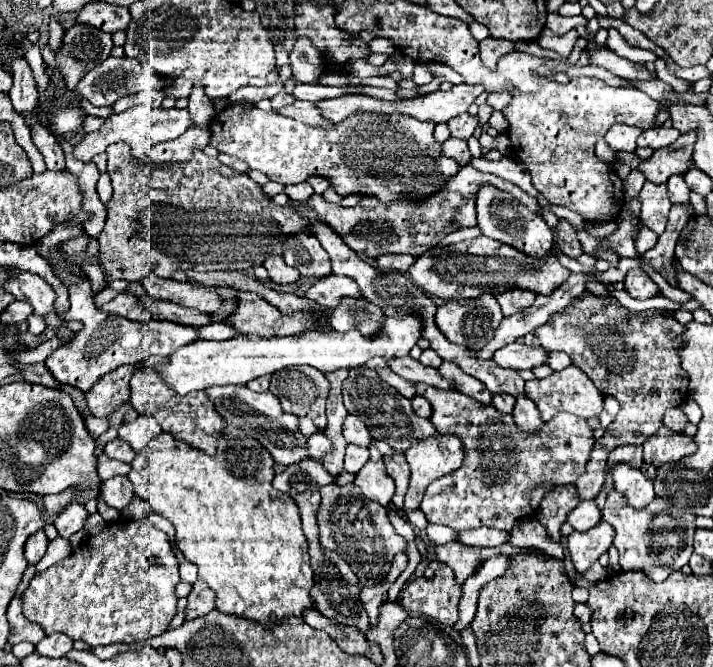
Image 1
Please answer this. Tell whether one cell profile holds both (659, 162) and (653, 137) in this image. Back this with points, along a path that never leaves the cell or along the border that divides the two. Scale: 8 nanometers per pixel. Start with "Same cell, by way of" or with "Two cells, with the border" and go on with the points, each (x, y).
Two cells, with the border (654, 151), (670, 146), (680, 135)

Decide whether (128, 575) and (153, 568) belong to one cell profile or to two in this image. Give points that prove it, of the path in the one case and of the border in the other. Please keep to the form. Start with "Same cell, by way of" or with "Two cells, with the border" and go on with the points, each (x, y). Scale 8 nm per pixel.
Same cell, by way of (152, 571)

